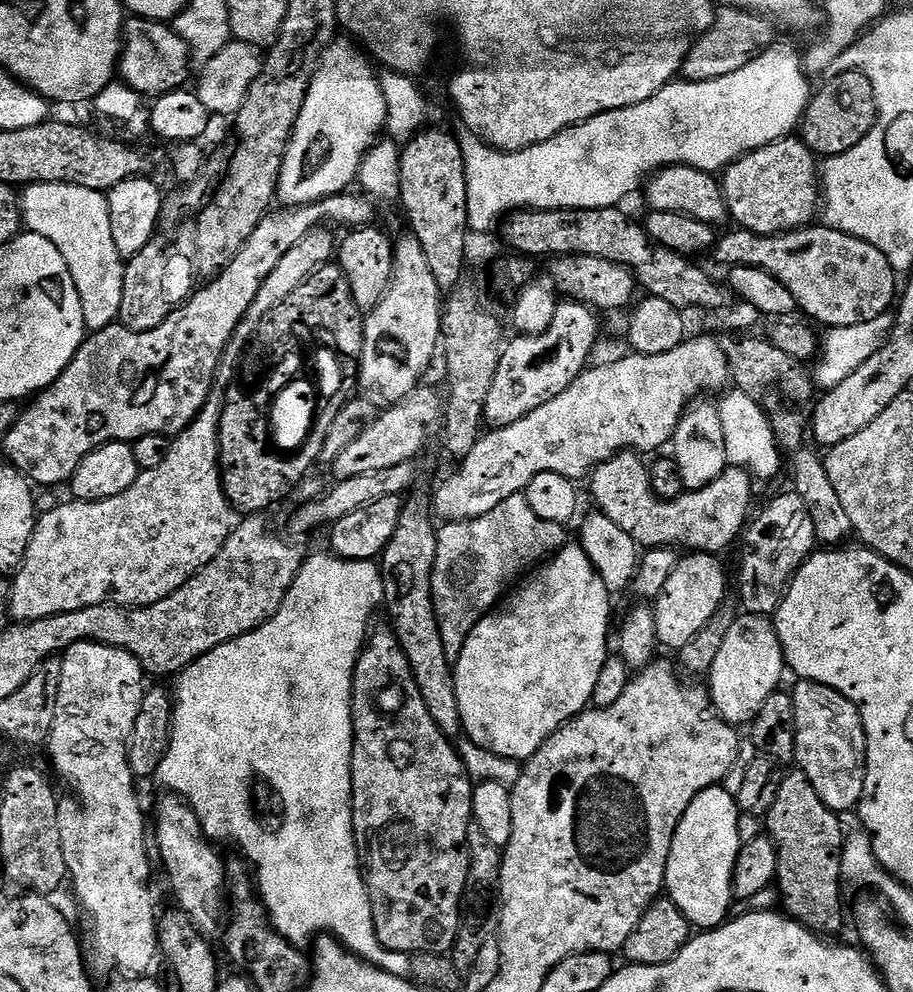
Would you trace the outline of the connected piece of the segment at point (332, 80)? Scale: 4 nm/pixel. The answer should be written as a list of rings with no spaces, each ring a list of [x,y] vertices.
[[[340,43],[329,44],[320,55],[320,65],[312,76],[284,155],[276,187],[276,200],[289,208],[313,204],[326,196],[336,196],[340,192],[349,191],[357,183],[364,155],[385,131],[386,98],[382,98],[377,69],[374,70],[368,65],[369,57],[355,43]]]

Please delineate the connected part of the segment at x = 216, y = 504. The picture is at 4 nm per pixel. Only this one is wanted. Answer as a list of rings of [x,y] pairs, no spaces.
[[[212,391],[206,406],[185,432],[170,443],[166,462],[140,476],[122,494],[105,500],[76,500],[41,515],[34,526],[30,546],[20,569],[11,581],[11,619],[16,622],[41,620],[86,606],[118,604],[144,608],[178,590],[199,568],[204,568],[222,550],[234,527],[234,509],[224,495],[221,480],[219,430],[226,400]]]

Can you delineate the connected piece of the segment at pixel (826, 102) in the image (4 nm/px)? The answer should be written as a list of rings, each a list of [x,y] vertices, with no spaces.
[[[843,72],[831,77],[820,88],[820,93],[808,101],[802,121],[802,139],[805,146],[817,157],[837,156],[862,142],[876,121],[874,86],[866,74]]]

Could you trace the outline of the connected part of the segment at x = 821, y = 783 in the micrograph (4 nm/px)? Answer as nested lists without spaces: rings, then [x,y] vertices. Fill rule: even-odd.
[[[800,680],[796,689],[791,689],[792,709],[794,710],[794,726],[796,727],[796,754],[794,757],[799,771],[810,778],[810,786],[818,790],[818,798],[826,802],[826,806],[837,814],[845,814],[857,807],[864,793],[864,767],[866,766],[866,734],[862,726],[862,718],[854,702],[846,699],[838,690],[830,686],[822,686],[813,680]]]

